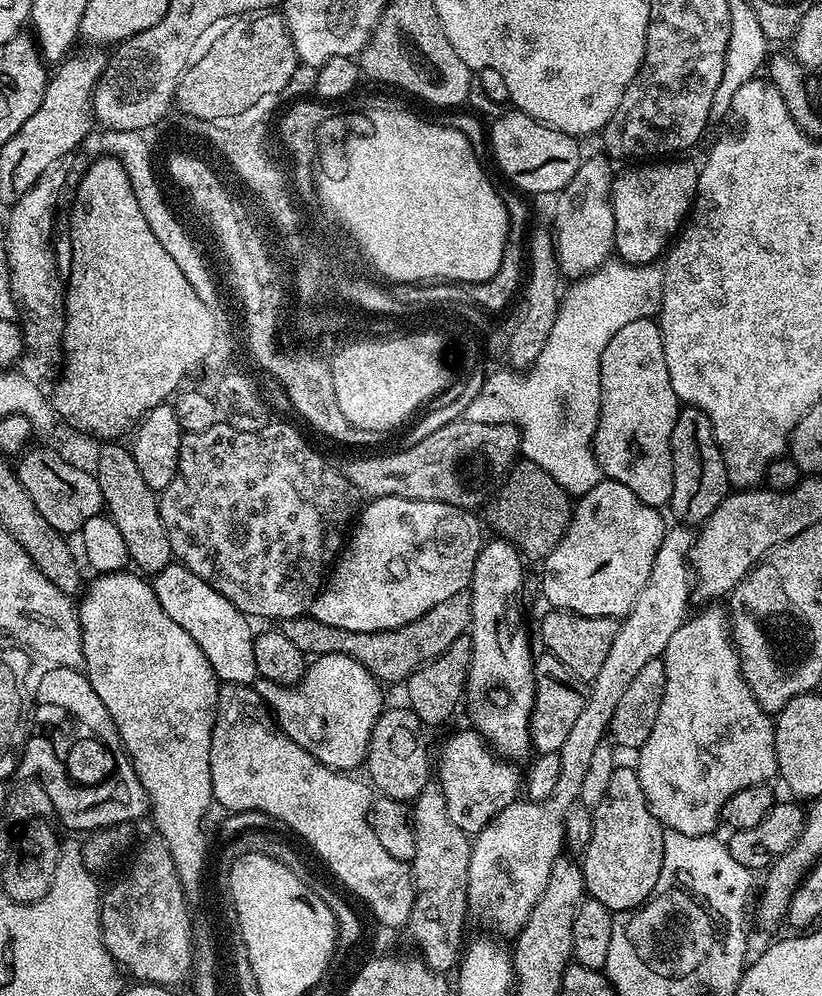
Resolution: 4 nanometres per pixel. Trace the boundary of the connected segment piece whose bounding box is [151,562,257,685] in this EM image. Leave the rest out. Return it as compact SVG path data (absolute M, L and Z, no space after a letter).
M179 562L165 566L155 573L151 581L158 602L162 602L162 610L198 642L202 654L216 671L217 677L226 684L251 685L257 679L254 666L254 628L251 628L249 617L239 612L218 590L198 576L195 570Z

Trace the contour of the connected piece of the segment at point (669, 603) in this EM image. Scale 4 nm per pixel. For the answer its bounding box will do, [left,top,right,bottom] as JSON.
[468,526,694,938]

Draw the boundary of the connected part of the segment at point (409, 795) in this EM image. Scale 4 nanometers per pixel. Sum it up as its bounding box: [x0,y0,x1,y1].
[364,706,432,803]

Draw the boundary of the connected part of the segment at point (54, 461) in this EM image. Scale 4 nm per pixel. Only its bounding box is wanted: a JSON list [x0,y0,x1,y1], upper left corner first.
[15,446,104,534]

